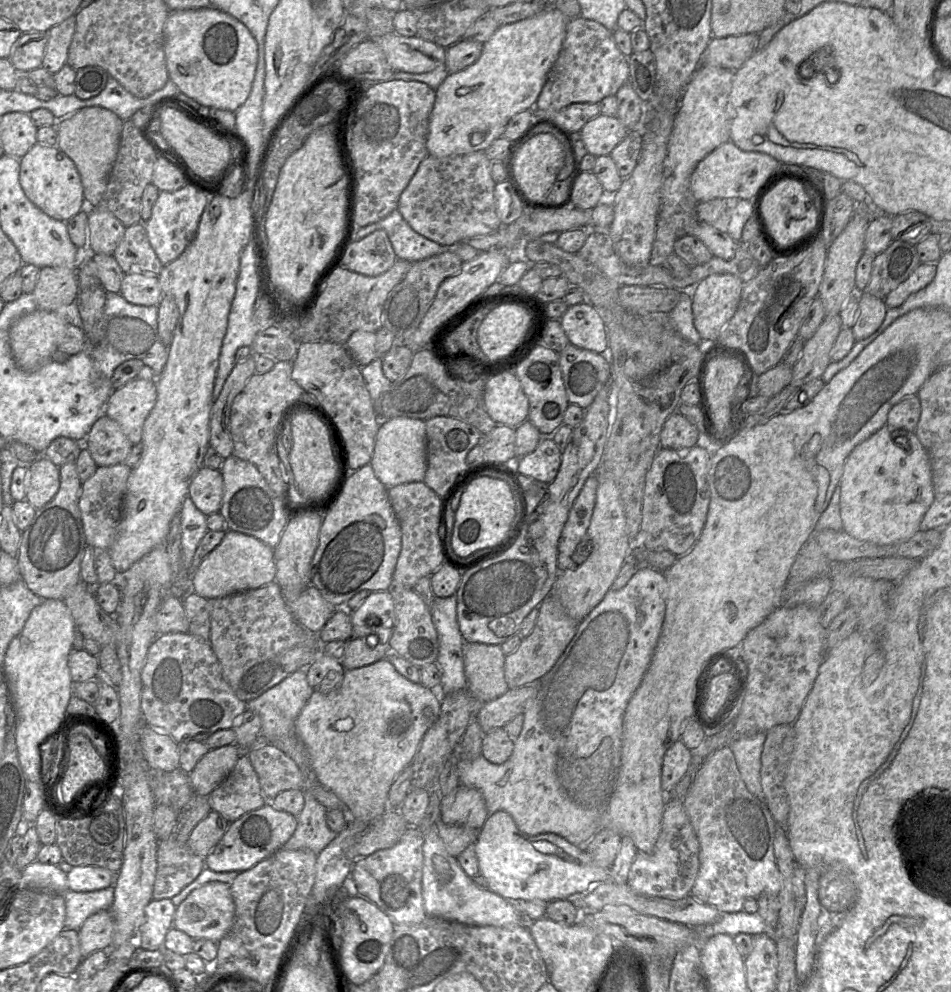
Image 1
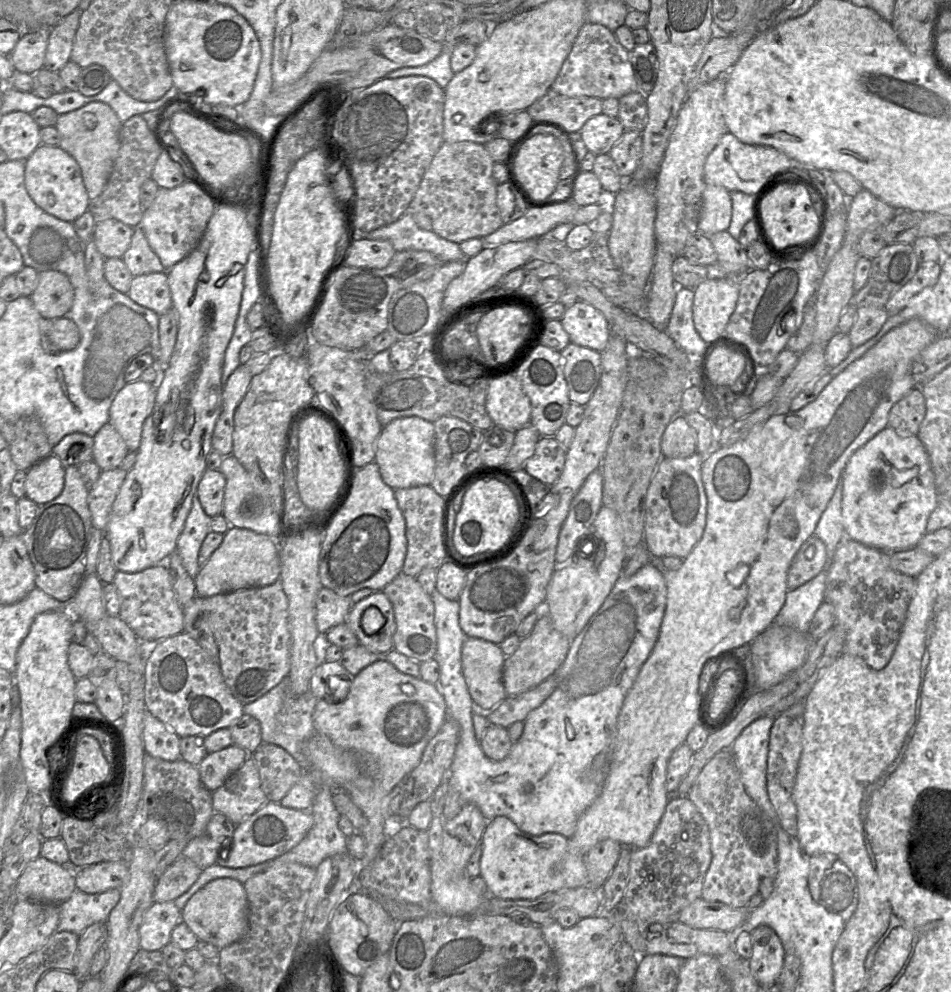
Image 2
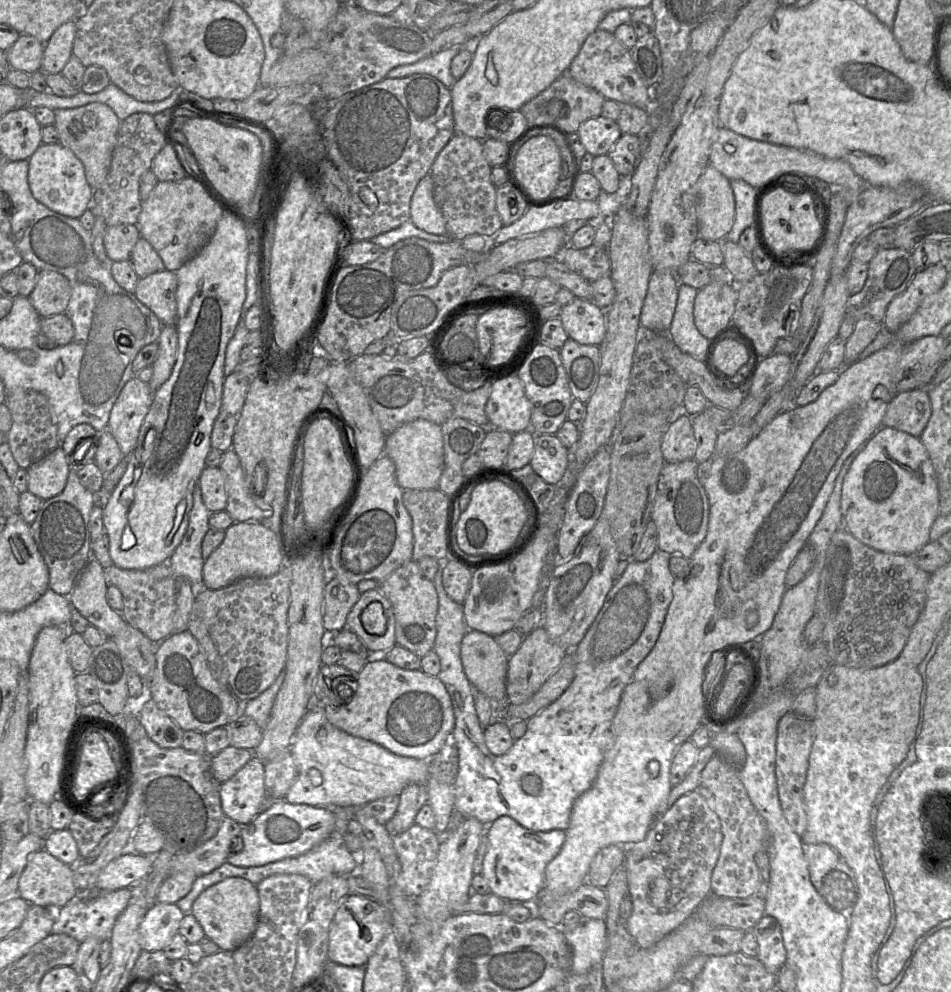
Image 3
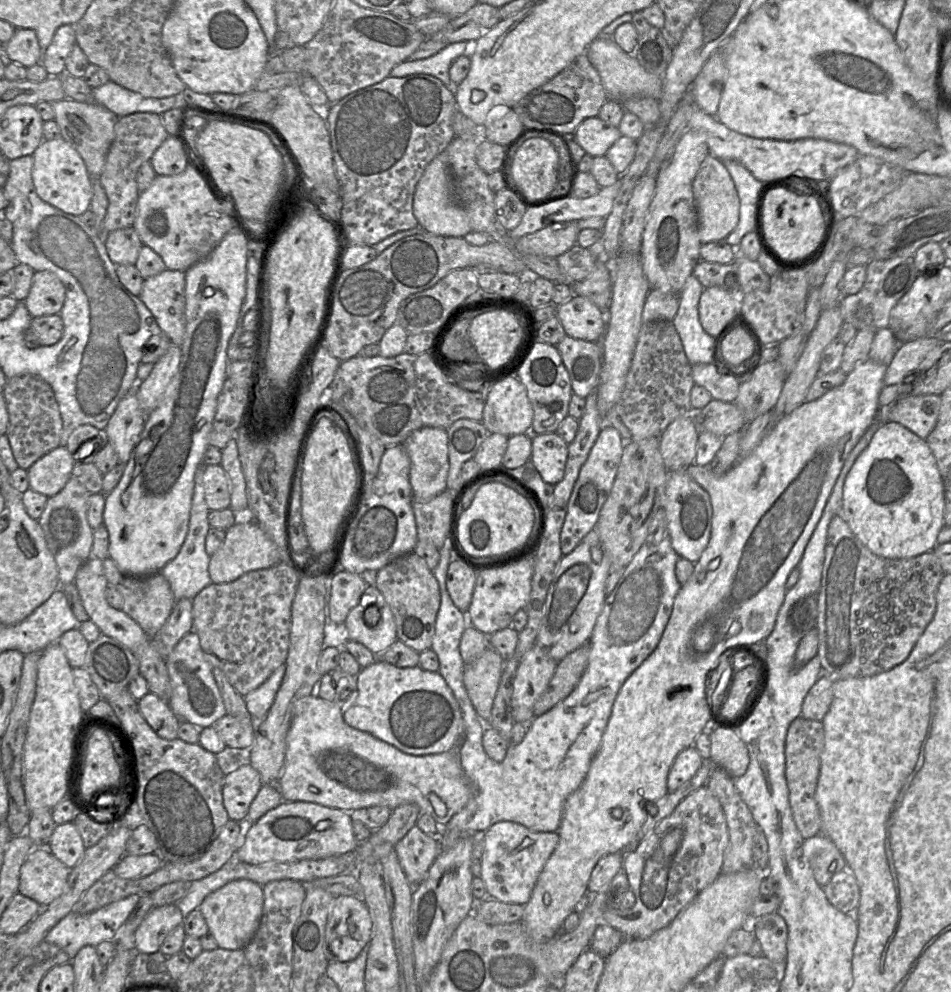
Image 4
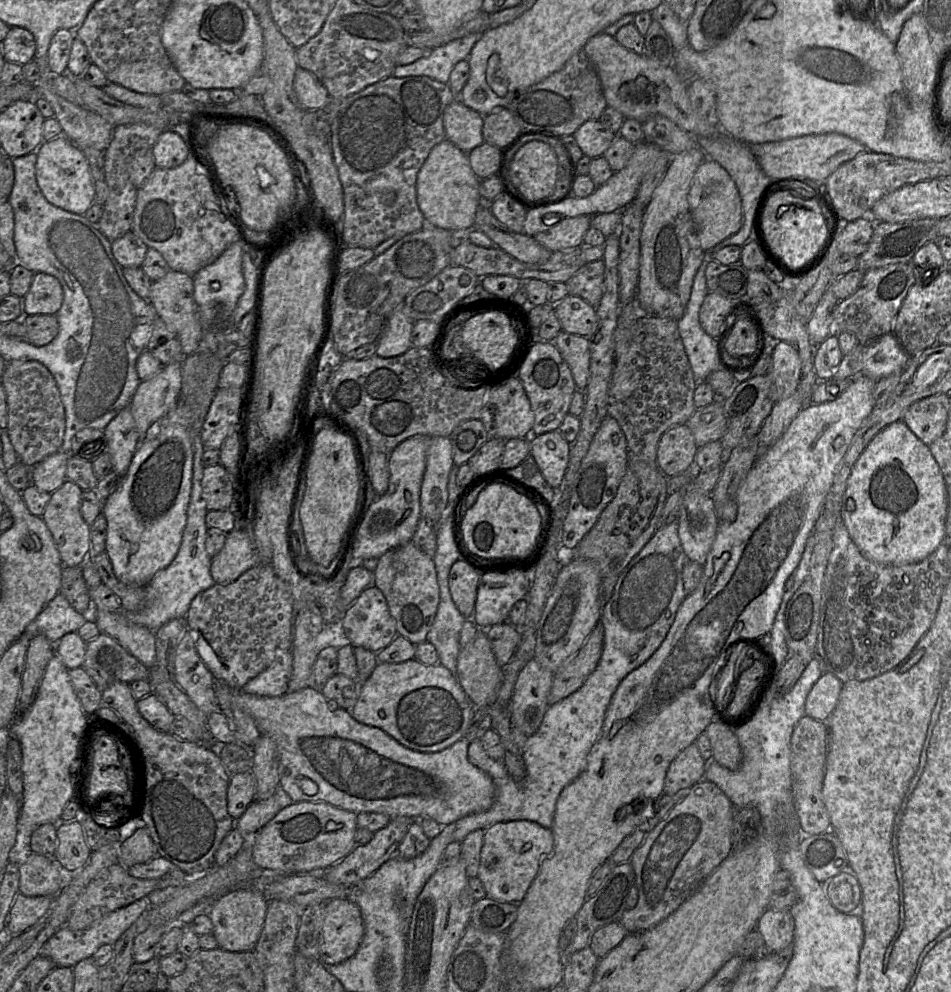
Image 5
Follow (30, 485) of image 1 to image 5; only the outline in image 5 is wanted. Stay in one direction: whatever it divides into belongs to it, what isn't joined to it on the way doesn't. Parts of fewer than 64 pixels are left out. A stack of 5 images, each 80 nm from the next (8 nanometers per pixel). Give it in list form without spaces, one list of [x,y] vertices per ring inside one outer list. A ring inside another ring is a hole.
[[[58,451],[31,468],[31,485],[47,492],[58,490],[67,480],[66,469],[69,453]]]

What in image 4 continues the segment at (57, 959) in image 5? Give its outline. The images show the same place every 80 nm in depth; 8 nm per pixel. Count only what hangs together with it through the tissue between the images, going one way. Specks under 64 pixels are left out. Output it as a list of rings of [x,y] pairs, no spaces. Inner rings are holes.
[[[133,894],[86,915],[72,911],[49,931],[44,941],[63,949],[72,960],[84,946],[96,947],[103,941],[114,940],[118,929],[126,922],[139,899],[139,895]]]

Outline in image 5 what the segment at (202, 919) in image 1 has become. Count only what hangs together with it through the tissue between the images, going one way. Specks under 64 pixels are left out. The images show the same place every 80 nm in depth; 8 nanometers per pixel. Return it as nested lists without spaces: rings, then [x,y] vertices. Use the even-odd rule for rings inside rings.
[[[237,889],[215,899],[208,910],[208,916],[213,924],[212,935],[219,948],[229,952],[253,951],[263,929],[266,911],[267,901],[261,890]]]

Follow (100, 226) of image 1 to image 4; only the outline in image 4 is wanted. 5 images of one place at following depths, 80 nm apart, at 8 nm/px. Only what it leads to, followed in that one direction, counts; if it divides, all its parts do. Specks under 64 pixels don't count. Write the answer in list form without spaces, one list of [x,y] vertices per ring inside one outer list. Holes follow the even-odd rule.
[[[134,226],[108,232],[105,239],[108,255],[115,264],[135,265],[143,245]]]

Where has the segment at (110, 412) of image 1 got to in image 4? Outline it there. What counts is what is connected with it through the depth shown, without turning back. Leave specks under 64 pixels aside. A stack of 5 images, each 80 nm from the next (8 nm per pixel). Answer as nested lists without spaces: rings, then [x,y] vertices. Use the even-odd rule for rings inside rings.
[[[134,391],[128,393],[117,405],[103,431],[119,460],[126,464],[144,429],[146,416]]]

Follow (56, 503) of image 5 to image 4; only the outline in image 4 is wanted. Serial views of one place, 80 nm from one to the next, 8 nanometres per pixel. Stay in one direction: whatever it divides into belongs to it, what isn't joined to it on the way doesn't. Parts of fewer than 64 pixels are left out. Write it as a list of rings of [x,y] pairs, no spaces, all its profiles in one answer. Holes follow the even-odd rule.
[[[71,477],[59,493],[48,498],[38,519],[47,547],[57,564],[60,586],[73,583],[79,569],[92,557],[94,531],[87,519],[89,496],[90,493],[74,477]]]

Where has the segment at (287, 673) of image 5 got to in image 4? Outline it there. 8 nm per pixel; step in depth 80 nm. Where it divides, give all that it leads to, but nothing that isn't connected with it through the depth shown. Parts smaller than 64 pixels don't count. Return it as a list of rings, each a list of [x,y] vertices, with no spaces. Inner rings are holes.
[[[280,665],[257,689],[244,696],[245,704],[256,722],[267,715],[285,675],[286,665]]]

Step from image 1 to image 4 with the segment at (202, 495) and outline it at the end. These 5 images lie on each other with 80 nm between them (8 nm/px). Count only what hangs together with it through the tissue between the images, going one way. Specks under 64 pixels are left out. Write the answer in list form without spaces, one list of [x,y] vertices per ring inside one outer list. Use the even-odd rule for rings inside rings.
[[[221,465],[206,466],[203,487],[205,500],[210,511],[230,507],[230,481]]]

